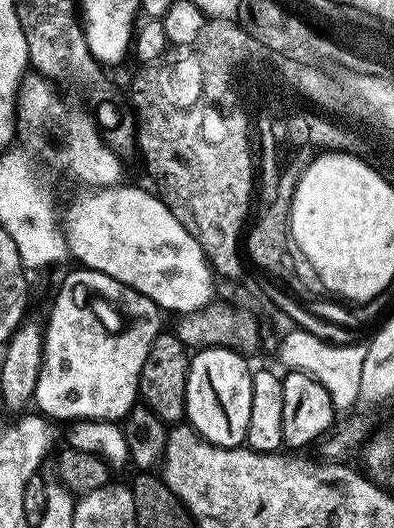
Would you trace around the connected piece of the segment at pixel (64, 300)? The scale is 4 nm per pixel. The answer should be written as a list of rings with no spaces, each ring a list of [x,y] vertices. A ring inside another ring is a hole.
[[[76,270],[62,281],[49,311],[49,324],[43,327],[43,369],[33,390],[36,410],[53,421],[121,421],[138,402],[147,349],[163,331],[162,312],[147,296],[107,277],[107,273]],[[89,295],[118,307],[129,318],[129,324],[122,331],[108,331],[100,317],[85,307]]]

